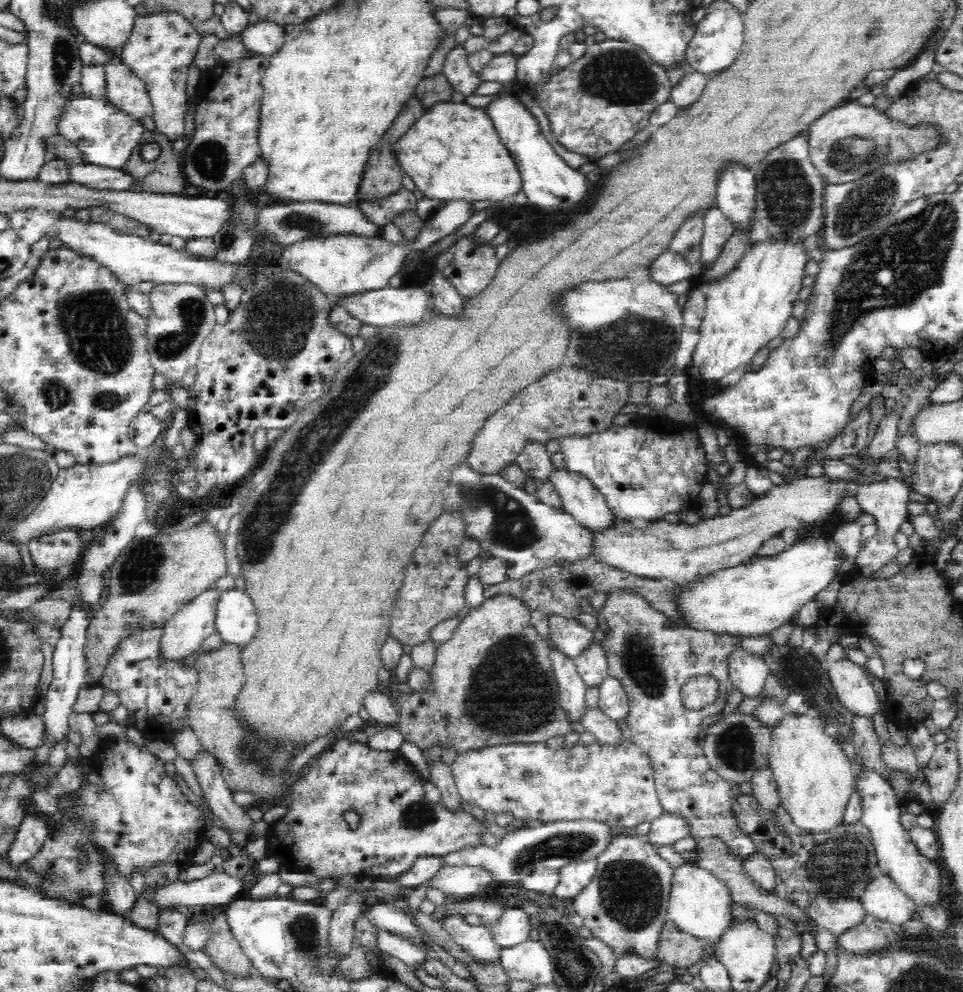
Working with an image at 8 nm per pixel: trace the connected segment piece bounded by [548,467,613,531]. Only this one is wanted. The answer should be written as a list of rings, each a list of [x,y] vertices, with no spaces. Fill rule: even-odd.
[[[552,467],[548,482],[560,495],[561,510],[572,515],[584,529],[598,531],[612,524],[613,512],[606,504],[606,499],[585,476],[567,467],[560,470]]]

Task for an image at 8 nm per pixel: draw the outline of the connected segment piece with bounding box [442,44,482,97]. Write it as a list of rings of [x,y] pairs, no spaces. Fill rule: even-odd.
[[[463,44],[454,47],[447,54],[442,72],[454,92],[464,94],[466,97],[472,96],[476,88],[482,84],[479,74],[474,73],[468,63],[467,56],[463,52]]]

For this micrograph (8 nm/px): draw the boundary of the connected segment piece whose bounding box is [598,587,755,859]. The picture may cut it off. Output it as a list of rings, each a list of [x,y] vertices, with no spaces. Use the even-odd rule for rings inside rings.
[[[617,588],[608,592],[606,604],[598,614],[606,620],[608,632],[602,641],[598,643],[604,649],[607,659],[608,675],[616,678],[622,689],[626,691],[629,700],[629,711],[625,721],[631,732],[631,739],[644,751],[651,755],[653,775],[655,778],[655,789],[659,794],[659,800],[665,812],[674,815],[683,815],[691,822],[691,830],[695,831],[695,836],[704,838],[706,836],[717,836],[723,838],[729,846],[729,851],[744,859],[748,854],[755,852],[752,839],[745,835],[736,823],[736,817],[732,815],[732,804],[734,798],[740,794],[739,784],[723,779],[706,760],[706,755],[702,750],[702,741],[698,740],[700,723],[707,716],[719,714],[727,702],[728,696],[735,689],[729,679],[728,658],[730,652],[735,647],[741,646],[741,637],[730,634],[716,635],[712,632],[703,632],[690,628],[676,626],[662,611],[658,611],[652,603],[644,599],[638,591],[632,588]],[[689,652],[697,655],[695,665],[689,665],[686,654]],[[698,676],[712,676],[719,684],[716,700],[700,710],[688,710],[681,699],[681,688],[685,682]]]

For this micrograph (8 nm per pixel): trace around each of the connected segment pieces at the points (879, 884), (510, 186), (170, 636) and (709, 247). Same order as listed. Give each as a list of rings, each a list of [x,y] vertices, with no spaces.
[[[888,875],[872,879],[860,901],[867,914],[898,926],[917,912],[915,902]]]
[[[464,102],[434,104],[393,149],[401,169],[425,198],[467,203],[490,200],[505,204],[508,196],[522,190],[515,159],[500,140],[490,116],[484,109],[472,108]]]
[[[211,588],[197,595],[189,604],[180,609],[164,626],[160,636],[156,654],[165,664],[175,665],[184,661],[194,650],[200,648],[200,644],[210,638],[216,627],[214,627],[214,610],[218,600],[219,590]]]
[[[716,205],[710,206],[704,213],[700,256],[703,266],[708,269],[735,231],[735,225]]]

